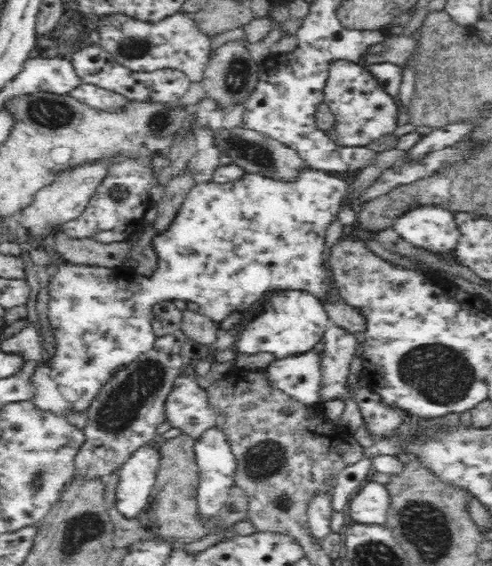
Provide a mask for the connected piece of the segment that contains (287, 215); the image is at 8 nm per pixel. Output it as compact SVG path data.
M307 169L298 181L292 183L255 173L247 173L233 182L199 182L191 187L175 218L152 238L150 246L157 255L158 265L152 277L140 276L135 280L133 298L127 296L127 284L119 272L120 267L104 269L67 262L60 264L50 282L48 312L57 351L52 363L36 372L37 397L34 403L59 415L68 409L85 410L113 372L127 368L153 349L159 336L155 335L151 310L157 302L178 299L197 303L199 312L221 324L231 314L249 309L271 292L297 290L309 292L317 298L323 297L326 292L323 250L327 228L339 224L337 216L350 197L348 180L315 169Z

